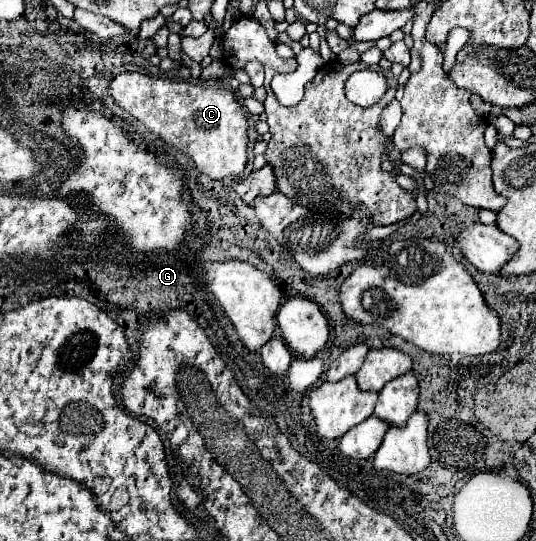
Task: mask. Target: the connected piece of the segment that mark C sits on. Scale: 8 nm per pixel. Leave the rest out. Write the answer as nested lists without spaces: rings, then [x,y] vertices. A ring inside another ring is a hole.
[[[123,72],[109,84],[115,102],[165,142],[187,150],[199,172],[213,180],[241,176],[247,164],[247,118],[233,92],[223,86],[197,86],[167,78]]]

